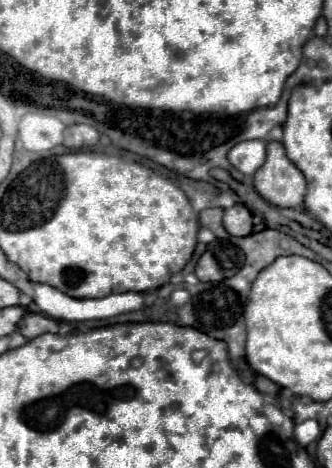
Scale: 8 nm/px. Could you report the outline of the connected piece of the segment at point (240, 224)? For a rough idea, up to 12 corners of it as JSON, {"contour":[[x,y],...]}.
{"contour":[[237,203],[225,209],[223,225],[235,237],[253,231],[251,211]]}

